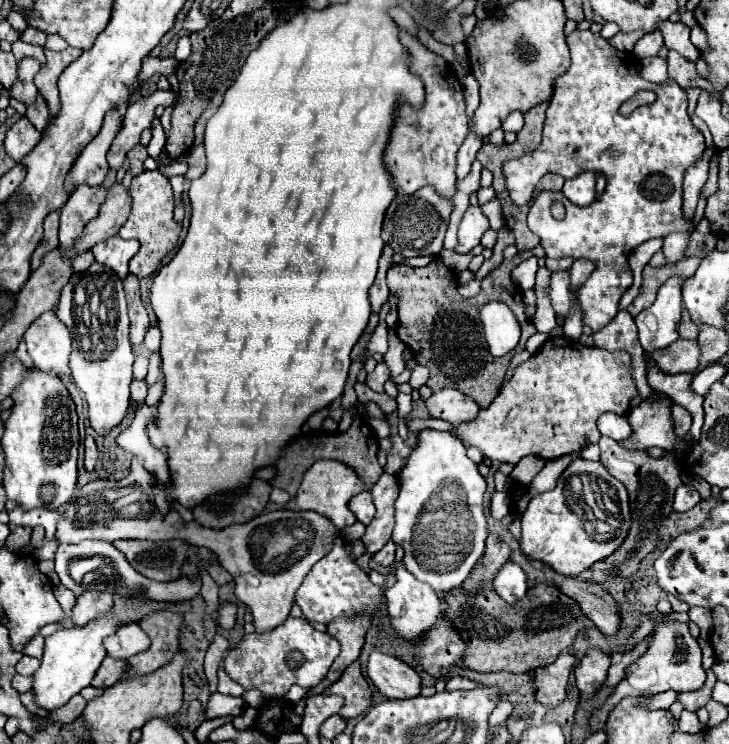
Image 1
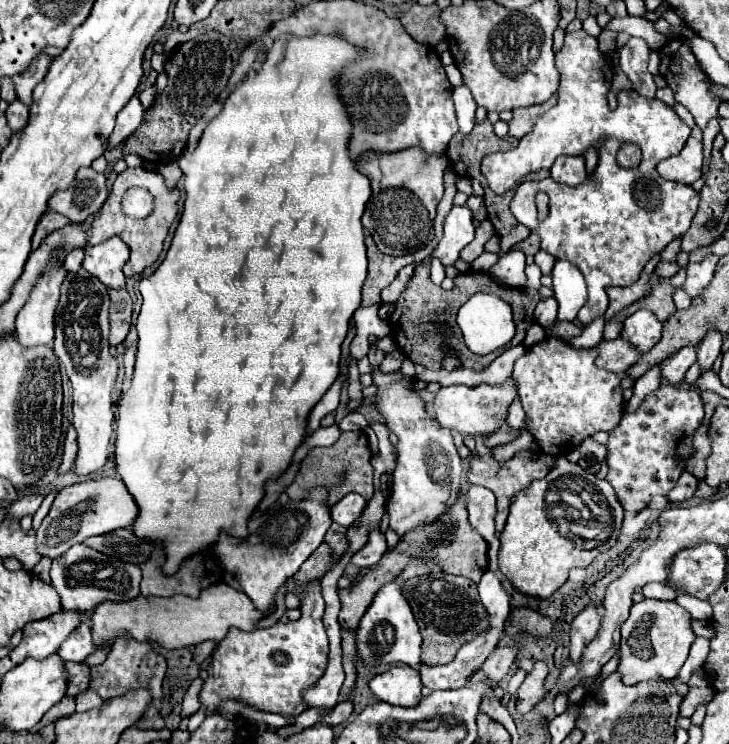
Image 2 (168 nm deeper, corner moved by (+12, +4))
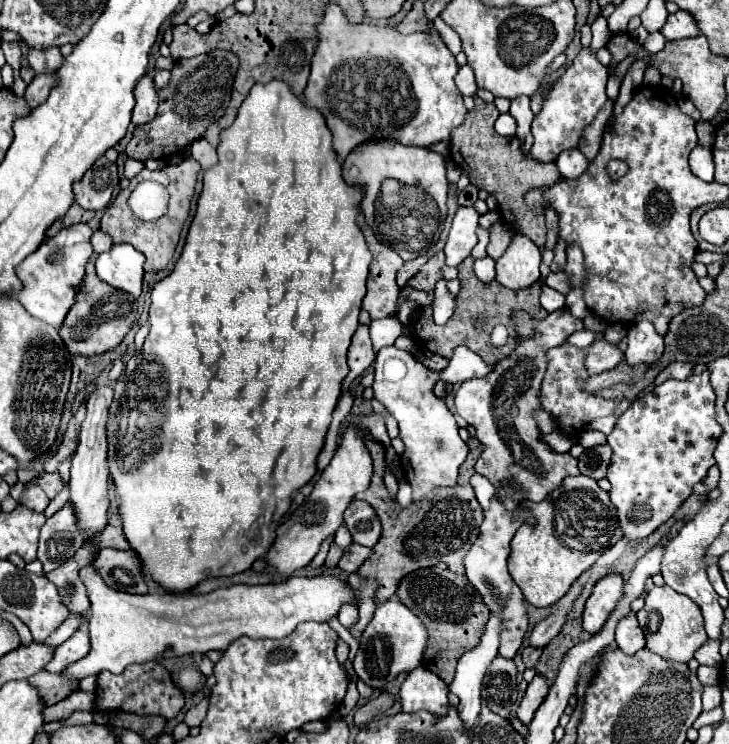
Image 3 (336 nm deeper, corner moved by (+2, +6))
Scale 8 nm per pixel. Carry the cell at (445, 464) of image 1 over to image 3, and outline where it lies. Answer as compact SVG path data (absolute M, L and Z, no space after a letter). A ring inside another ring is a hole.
M386 346L374 360L374 398L386 406L400 426L400 438L406 444L400 466L406 480L414 490L414 500L420 500L438 486L454 486L458 468L466 460L468 446L458 436L458 424L444 400L434 400L434 384L440 378L438 372L428 370L410 352L396 346ZM404 364L404 374L402 374Z

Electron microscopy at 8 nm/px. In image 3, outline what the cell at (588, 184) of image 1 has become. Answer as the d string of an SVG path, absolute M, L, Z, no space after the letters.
M572 148L572 150L564 150L556 158L556 166L558 166L562 178L578 178L588 168L588 160L584 158L584 154L580 150Z

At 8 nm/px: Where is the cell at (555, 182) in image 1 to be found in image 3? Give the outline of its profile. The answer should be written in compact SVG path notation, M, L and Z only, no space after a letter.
M474 96L474 102L476 102L474 112L468 112L466 122L452 132L450 158L454 162L458 162L460 168L464 166L472 186L482 188L482 190L490 192L492 196L496 196L502 220L508 222L516 234L524 234L530 240L534 240L534 244L538 248L544 248L544 244L546 244L544 210L542 208L538 208L538 210L526 208L524 194L530 188L556 184L560 180L560 172L556 163L541 163L533 158L526 158L520 152L518 138L504 138L504 136L496 134L494 122L498 118L498 108L494 104L486 104L478 96Z

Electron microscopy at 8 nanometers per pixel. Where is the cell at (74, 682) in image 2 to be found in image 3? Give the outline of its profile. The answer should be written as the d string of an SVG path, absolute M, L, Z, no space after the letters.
M44 670L30 676L28 684L34 684L34 688L38 688L38 696L42 696L42 702L46 706L58 704L60 700L64 700L66 696L70 696L72 692L78 690L78 686L74 682L68 682L60 674L50 674Z

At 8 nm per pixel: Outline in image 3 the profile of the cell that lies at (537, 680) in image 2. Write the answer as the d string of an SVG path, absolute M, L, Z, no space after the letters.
M536 674L534 680L528 684L528 690L526 690L526 694L524 694L524 698L522 698L522 702L520 702L518 710L516 710L516 716L518 716L518 720L520 720L522 724L530 724L534 712L536 712L538 706L544 702L546 694L548 694L546 678L542 678L542 676Z

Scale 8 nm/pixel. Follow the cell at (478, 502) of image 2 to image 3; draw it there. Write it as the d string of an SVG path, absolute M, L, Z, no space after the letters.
M474 474L474 476L470 478L470 484L472 484L474 492L476 492L476 498L478 498L480 506L482 506L484 510L488 510L490 500L492 500L492 496L494 496L494 486L492 486L484 476L480 476L480 474Z

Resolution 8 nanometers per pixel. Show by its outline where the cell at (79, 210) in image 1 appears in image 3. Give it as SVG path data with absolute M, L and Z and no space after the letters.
M100 156L82 180L72 184L76 202L86 210L102 210L108 206L118 182L118 166L106 156Z

